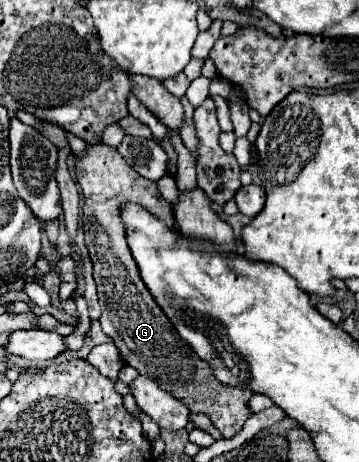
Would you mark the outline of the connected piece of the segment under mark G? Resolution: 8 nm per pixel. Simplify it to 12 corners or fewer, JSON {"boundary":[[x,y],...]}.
{"boundary":[[102,142],[76,160],[102,330],[128,366],[206,414],[250,418],[152,300],[124,204],[176,228],[156,182]]}

